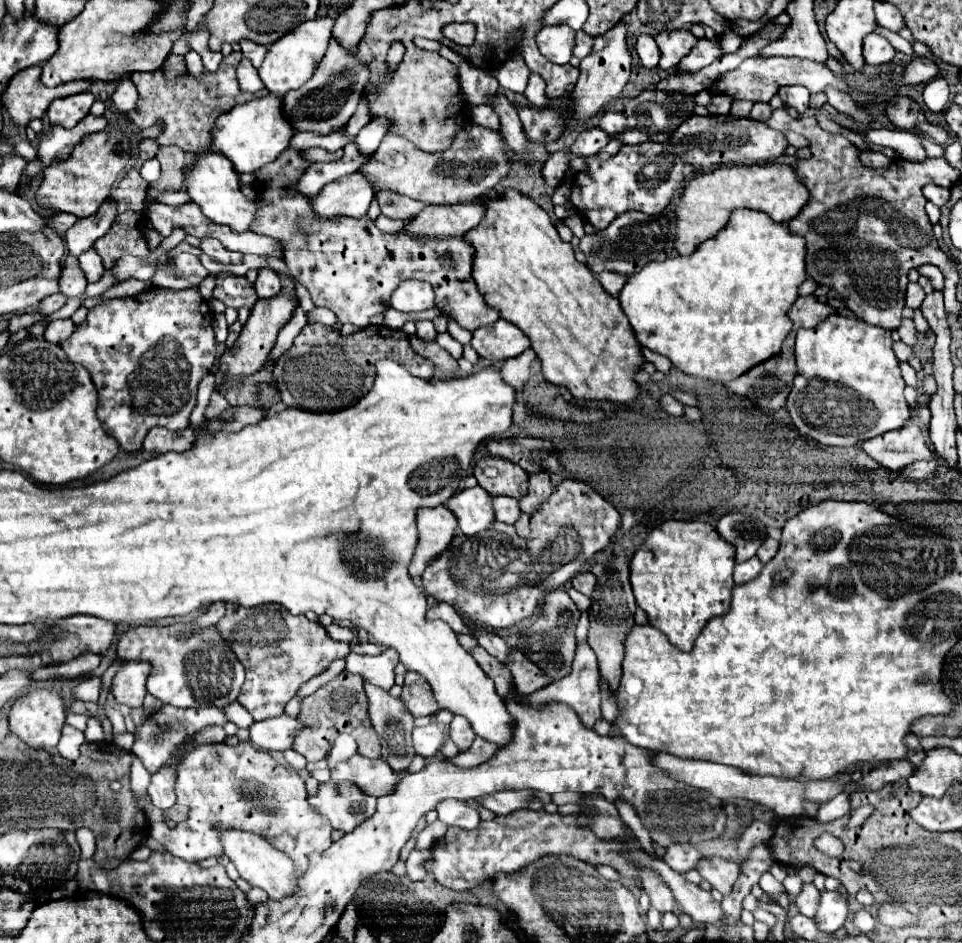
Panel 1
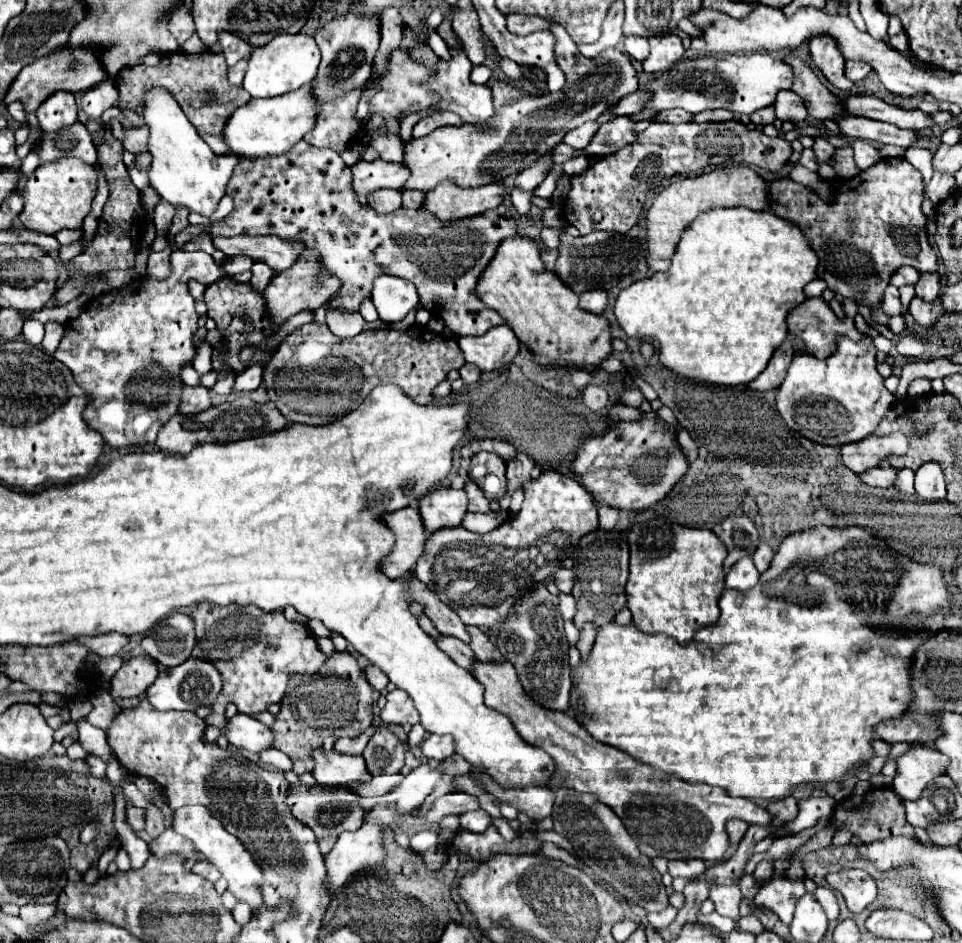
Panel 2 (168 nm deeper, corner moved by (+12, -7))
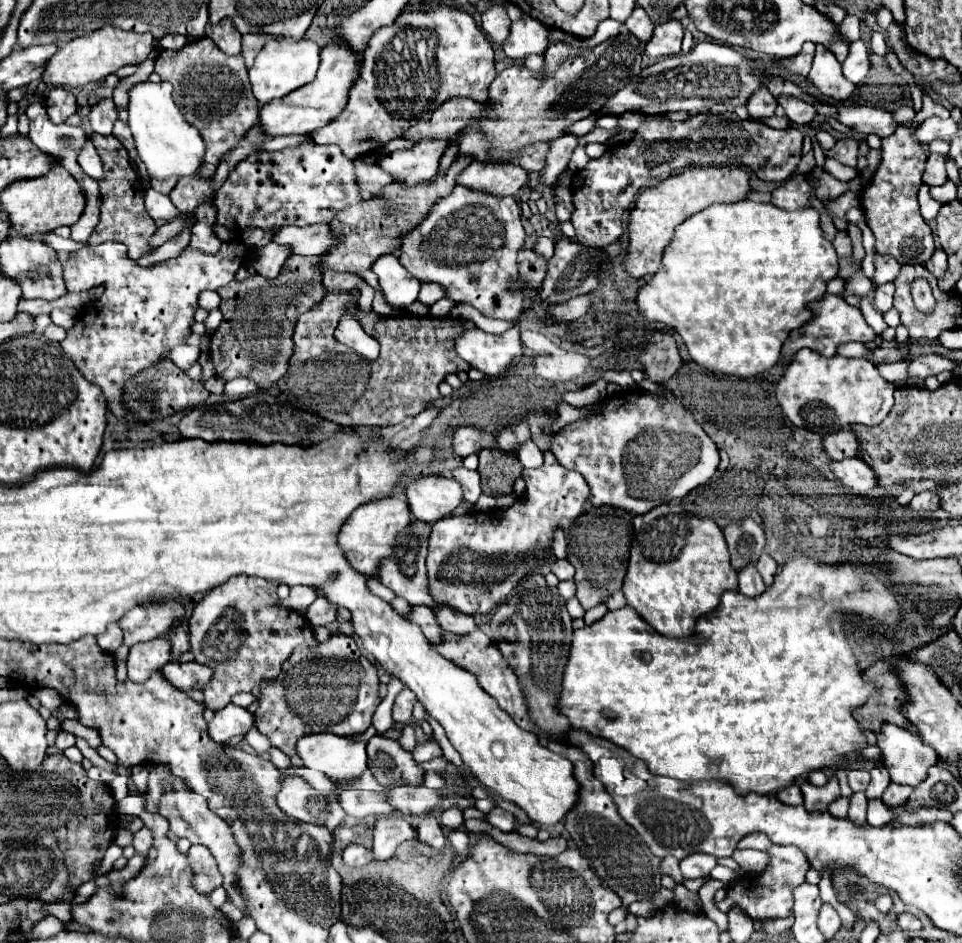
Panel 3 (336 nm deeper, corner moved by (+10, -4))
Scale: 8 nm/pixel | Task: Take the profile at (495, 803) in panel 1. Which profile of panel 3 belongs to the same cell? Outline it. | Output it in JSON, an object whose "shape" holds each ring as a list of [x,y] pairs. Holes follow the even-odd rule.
{"shape":[[[395,786],[387,794],[387,802],[405,816],[427,816],[441,802],[441,794],[431,788]]]}

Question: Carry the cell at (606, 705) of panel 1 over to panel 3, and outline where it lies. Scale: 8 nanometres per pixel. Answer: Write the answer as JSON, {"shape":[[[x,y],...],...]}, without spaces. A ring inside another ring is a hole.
{"shape":[[[599,604],[599,606],[595,606],[595,608],[591,608],[591,610],[587,610],[585,612],[585,624],[593,624],[593,622],[597,622],[597,620],[601,620],[603,616],[605,616],[605,612],[607,612],[607,606],[605,604]]]}

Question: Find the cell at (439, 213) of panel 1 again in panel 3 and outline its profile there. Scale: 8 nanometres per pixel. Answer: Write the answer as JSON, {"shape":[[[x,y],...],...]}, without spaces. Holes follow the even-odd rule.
{"shape":[[[471,162],[461,174],[459,184],[495,196],[515,196],[529,184],[529,170],[513,162]]]}

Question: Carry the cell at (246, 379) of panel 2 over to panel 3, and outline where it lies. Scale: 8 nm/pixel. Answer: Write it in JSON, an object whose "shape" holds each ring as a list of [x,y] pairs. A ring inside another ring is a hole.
{"shape":[[[235,378],[235,380],[225,384],[225,396],[229,400],[239,400],[239,398],[243,398],[247,394],[253,394],[255,390],[257,390],[255,382],[251,382],[247,378]]]}

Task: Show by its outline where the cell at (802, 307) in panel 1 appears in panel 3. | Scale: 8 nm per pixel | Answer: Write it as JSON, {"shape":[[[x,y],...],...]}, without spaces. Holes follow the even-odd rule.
{"shape":[[[825,294],[823,300],[815,302],[813,304],[813,310],[815,310],[815,318],[813,322],[809,322],[807,326],[799,328],[799,330],[793,330],[789,334],[789,338],[785,340],[783,344],[783,350],[781,354],[785,358],[791,358],[799,348],[809,348],[821,356],[835,356],[835,348],[839,344],[845,344],[845,342],[871,342],[877,338],[877,334],[873,332],[873,328],[865,322],[863,314],[859,308],[855,306],[849,306],[841,296],[833,296],[833,294]]]}

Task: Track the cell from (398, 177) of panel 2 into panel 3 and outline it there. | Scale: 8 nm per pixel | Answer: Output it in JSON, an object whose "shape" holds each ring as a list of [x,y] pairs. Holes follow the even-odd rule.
{"shape":[[[423,140],[411,150],[397,150],[379,160],[379,166],[393,178],[417,184],[435,176],[439,160],[449,148],[449,140]]]}

